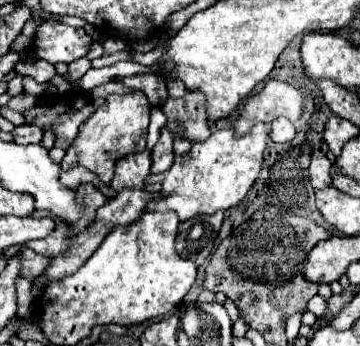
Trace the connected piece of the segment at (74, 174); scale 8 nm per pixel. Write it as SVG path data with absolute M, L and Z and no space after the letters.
M76 165L76 167L60 173L60 183L66 185L68 189L76 189L78 183L86 183L86 181L94 183L94 185L96 185L104 195L108 195L108 197L114 197L114 195L116 195L116 191L112 191L108 185L106 185L106 187L102 185L102 181L98 179L98 175L94 175L92 171L88 171L88 169L82 167L82 165Z

